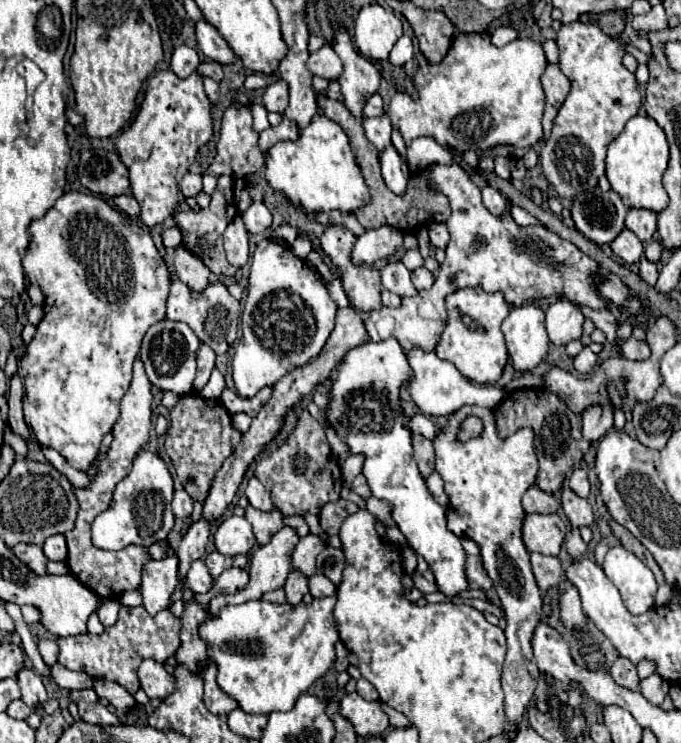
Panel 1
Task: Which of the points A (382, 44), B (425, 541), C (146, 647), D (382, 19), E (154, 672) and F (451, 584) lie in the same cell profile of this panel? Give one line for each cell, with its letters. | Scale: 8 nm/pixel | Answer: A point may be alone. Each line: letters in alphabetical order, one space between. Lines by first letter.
A D
B F
C
E

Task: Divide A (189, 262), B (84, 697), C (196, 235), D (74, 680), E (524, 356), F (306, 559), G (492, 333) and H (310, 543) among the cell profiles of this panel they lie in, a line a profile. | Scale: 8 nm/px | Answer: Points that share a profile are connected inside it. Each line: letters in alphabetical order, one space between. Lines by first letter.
A
B
C
D
E
F H
G

